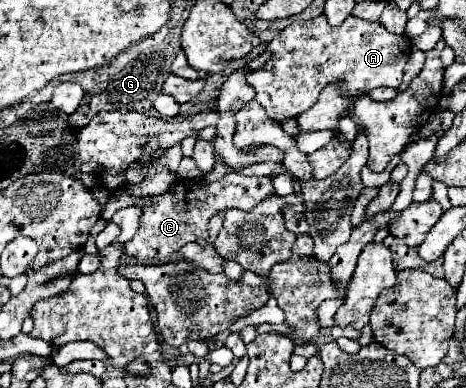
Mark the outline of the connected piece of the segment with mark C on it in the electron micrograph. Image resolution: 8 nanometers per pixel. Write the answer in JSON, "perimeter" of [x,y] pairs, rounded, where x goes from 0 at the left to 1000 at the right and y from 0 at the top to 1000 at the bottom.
{"perimeter":[[[509,441],[483,451],[474,466],[436,472],[436,466],[380,466],[358,497],[337,503],[324,528],[303,534],[303,585],[294,606],[268,631],[277,662],[298,673],[315,668],[354,668],[367,652],[384,647],[393,631],[444,611],[444,575],[457,554],[487,539],[539,544],[556,518],[590,503],[582,456],[526,456]]]}

